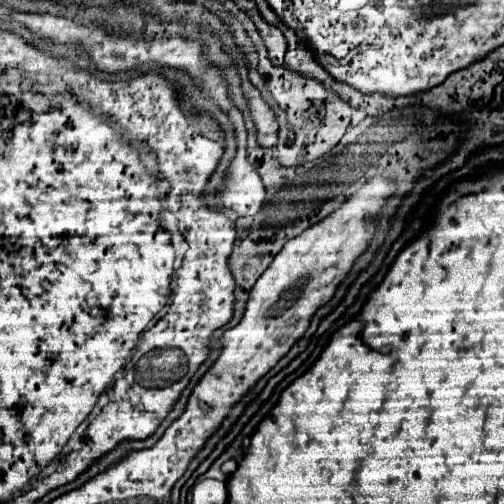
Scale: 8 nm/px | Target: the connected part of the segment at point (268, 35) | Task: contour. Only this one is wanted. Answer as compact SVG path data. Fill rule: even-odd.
M258 19L254 25L256 25L260 37L264 39L264 45L268 49L268 59L274 61L276 65L282 65L282 59L286 53L286 39L280 33L280 29L274 25L268 25L264 19Z

